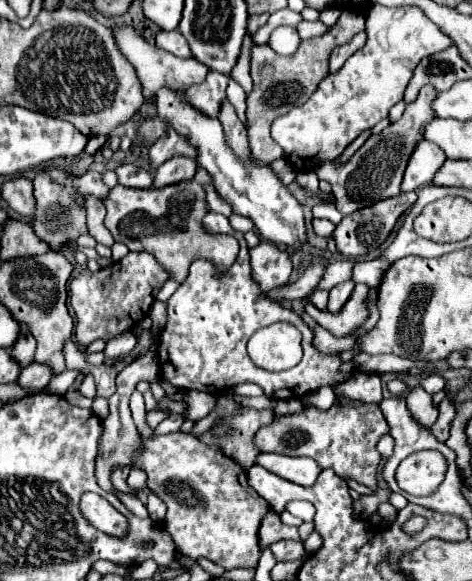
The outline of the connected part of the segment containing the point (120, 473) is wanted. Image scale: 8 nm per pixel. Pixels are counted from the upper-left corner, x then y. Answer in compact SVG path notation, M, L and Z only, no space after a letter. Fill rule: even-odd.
M118 467L118 469L112 473L112 483L114 483L114 487L116 487L118 491L124 491L124 493L138 493L136 489L128 487L128 483L126 483L128 473L130 473L128 467Z

